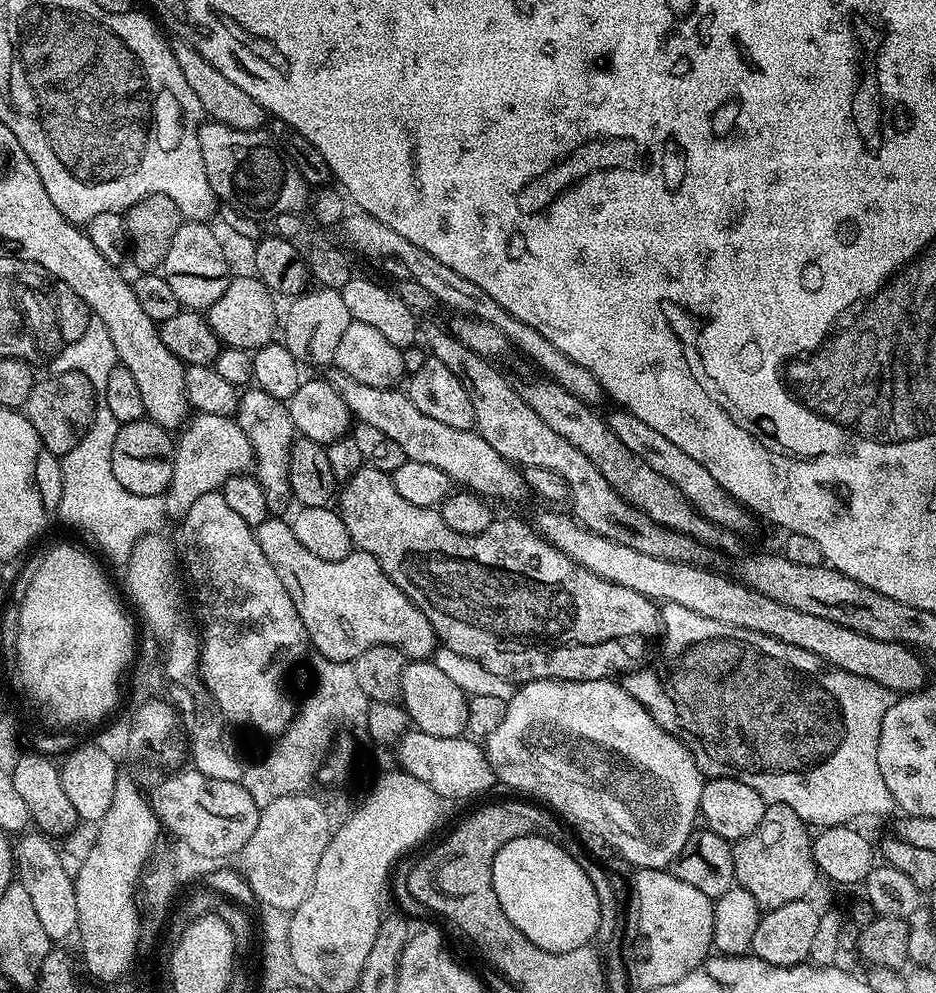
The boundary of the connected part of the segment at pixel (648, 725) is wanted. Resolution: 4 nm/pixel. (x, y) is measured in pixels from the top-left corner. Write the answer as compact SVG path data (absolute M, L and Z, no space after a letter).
M612 678L607 680L529 680L521 683L517 688L520 689L513 696L507 697L506 714L502 714L501 724L495 728L494 734L486 737L486 743L483 745L484 755L488 757L492 773L496 775L497 781L501 785L504 783L506 787L513 788L516 791L513 793L535 798L541 805L551 809L557 817L567 821L569 825L572 823L576 824L577 829L594 830L594 834L606 838L608 845L619 856L629 860L633 869L667 869L672 859L678 854L678 850L686 846L689 836L697 827L696 820L698 822L698 817L701 815L700 799L706 781L706 777L701 774L700 767L696 765L684 743L666 730L662 730L662 726L658 726L658 722L650 718L647 710Z

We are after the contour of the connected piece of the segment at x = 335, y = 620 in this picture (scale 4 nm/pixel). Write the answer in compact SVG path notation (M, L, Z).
M269 518L262 522L254 530L258 538L258 546L262 546L262 554L270 558L270 566L278 570L278 578L282 578L282 586L294 598L294 606L298 609L298 615L302 618L302 626L306 626L308 643L313 649L316 648L321 657L330 660L354 662L358 654L362 654L370 646L385 644L394 646L404 653L409 661L426 660L435 653L438 647L436 632L430 626L426 614L390 582L390 578L378 566L378 562L369 552L353 550L349 556L342 558L342 562L326 562L316 555L310 554L298 538L294 538L294 530L291 523L284 518Z

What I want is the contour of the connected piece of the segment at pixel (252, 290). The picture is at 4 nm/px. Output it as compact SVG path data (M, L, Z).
M255 274L249 276L233 275L229 279L222 298L206 310L206 319L214 334L225 348L246 348L255 350L273 343L278 332L278 312L276 316L277 297L260 281Z

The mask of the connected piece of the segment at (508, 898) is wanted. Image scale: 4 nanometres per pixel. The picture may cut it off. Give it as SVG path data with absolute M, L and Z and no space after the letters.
M527 836L514 838L514 842L506 842L502 850L498 850L496 864L492 867L492 885L500 893L500 909L506 914L534 946L547 952L569 952L585 947L595 937L598 930L599 906L598 894L594 894L594 886L590 878L586 878L586 870L582 870L579 859L564 849L563 843L548 839L545 836Z

